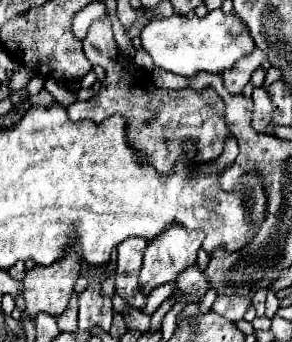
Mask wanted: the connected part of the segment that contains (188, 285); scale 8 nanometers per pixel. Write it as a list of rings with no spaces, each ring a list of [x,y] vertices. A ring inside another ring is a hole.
[[[190,265],[188,269],[184,269],[184,273],[180,273],[180,277],[176,279],[176,289],[182,291],[184,295],[194,295],[194,301],[200,301],[202,295],[208,291],[208,281],[204,281],[204,271],[196,265]]]

